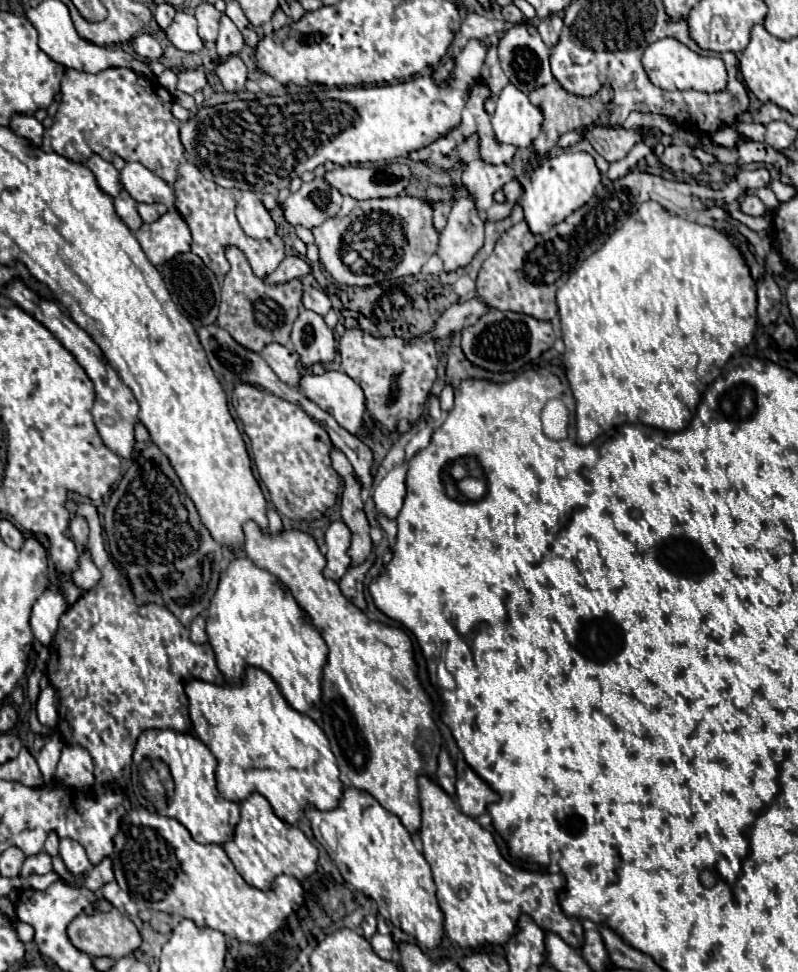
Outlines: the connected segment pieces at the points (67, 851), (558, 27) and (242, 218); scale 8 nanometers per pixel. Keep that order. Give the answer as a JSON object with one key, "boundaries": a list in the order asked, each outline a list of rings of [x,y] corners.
{"boundaries":[[[[60,839],[60,857],[72,873],[86,873],[92,869],[92,863],[78,841]]],[[[558,15],[544,19],[544,21],[538,25],[538,33],[540,33],[542,41],[544,41],[548,47],[554,47],[554,45],[560,41],[560,33],[562,33],[562,19],[560,19]]],[[[242,191],[236,205],[236,217],[242,231],[252,239],[266,239],[276,233],[270,213],[254,191]]]]}

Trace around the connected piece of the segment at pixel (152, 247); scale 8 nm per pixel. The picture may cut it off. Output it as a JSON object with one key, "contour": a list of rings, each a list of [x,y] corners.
{"contour":[[[166,213],[154,223],[144,223],[134,235],[154,265],[162,265],[174,255],[190,251],[192,241],[190,229],[180,213]]]}

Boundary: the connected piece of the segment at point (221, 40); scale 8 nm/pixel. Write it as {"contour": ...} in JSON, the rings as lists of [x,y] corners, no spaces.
{"contour":[[[226,15],[220,21],[220,33],[218,33],[218,39],[216,39],[216,47],[218,47],[220,61],[228,61],[230,57],[240,55],[240,51],[244,47],[242,33]]]}

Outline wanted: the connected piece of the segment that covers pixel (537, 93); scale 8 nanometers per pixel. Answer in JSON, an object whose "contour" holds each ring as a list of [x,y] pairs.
{"contour":[[[552,81],[542,89],[534,89],[530,93],[530,103],[542,111],[542,131],[550,139],[558,139],[568,131],[584,131],[592,127],[606,109],[600,95],[574,97],[566,93],[558,81]]]}

